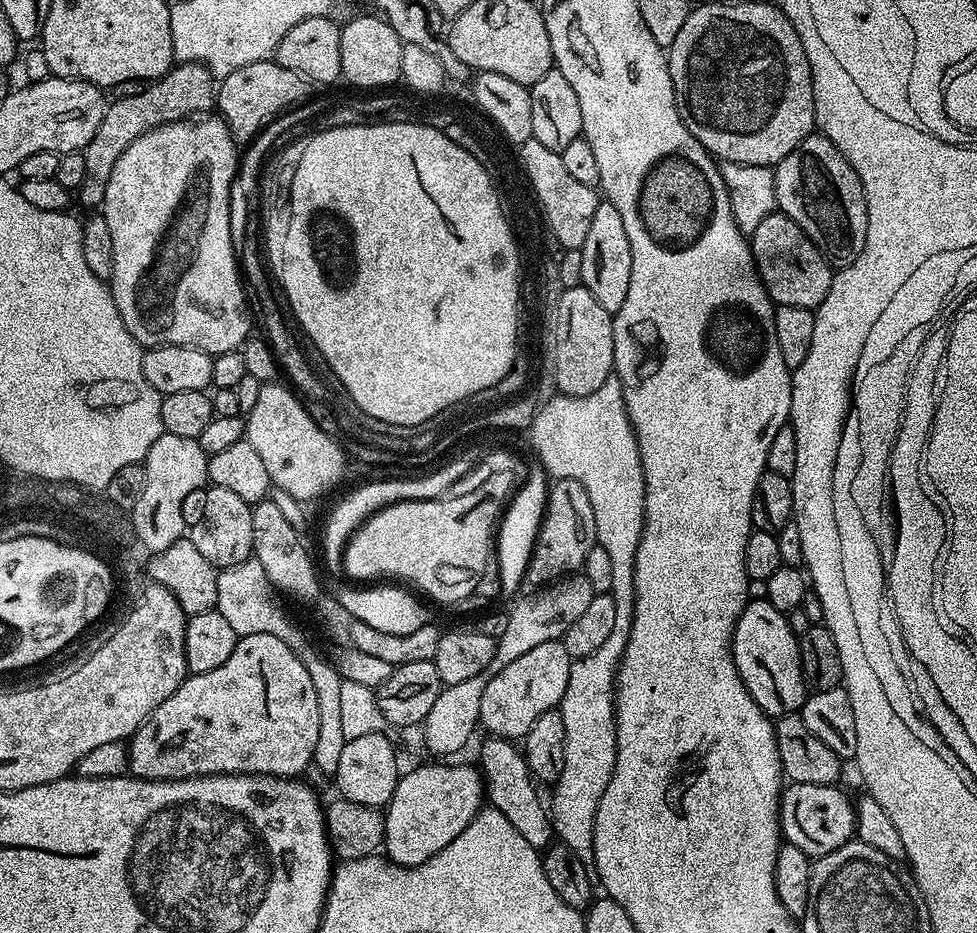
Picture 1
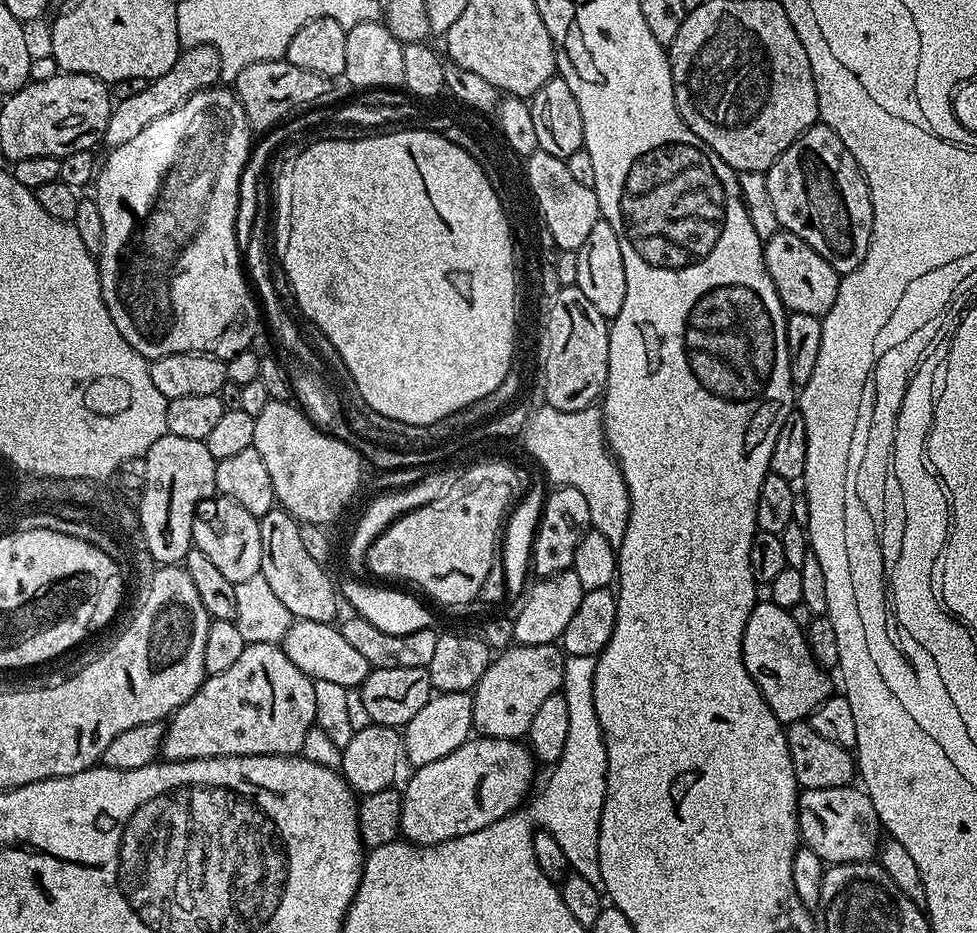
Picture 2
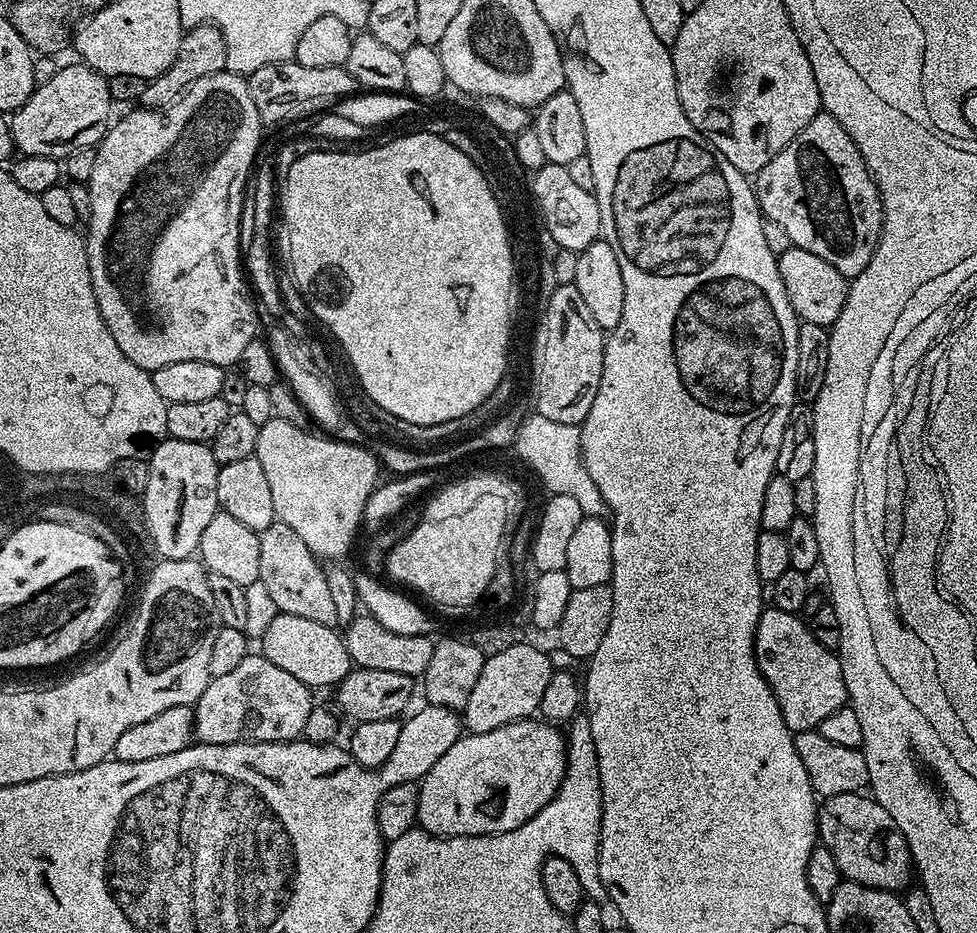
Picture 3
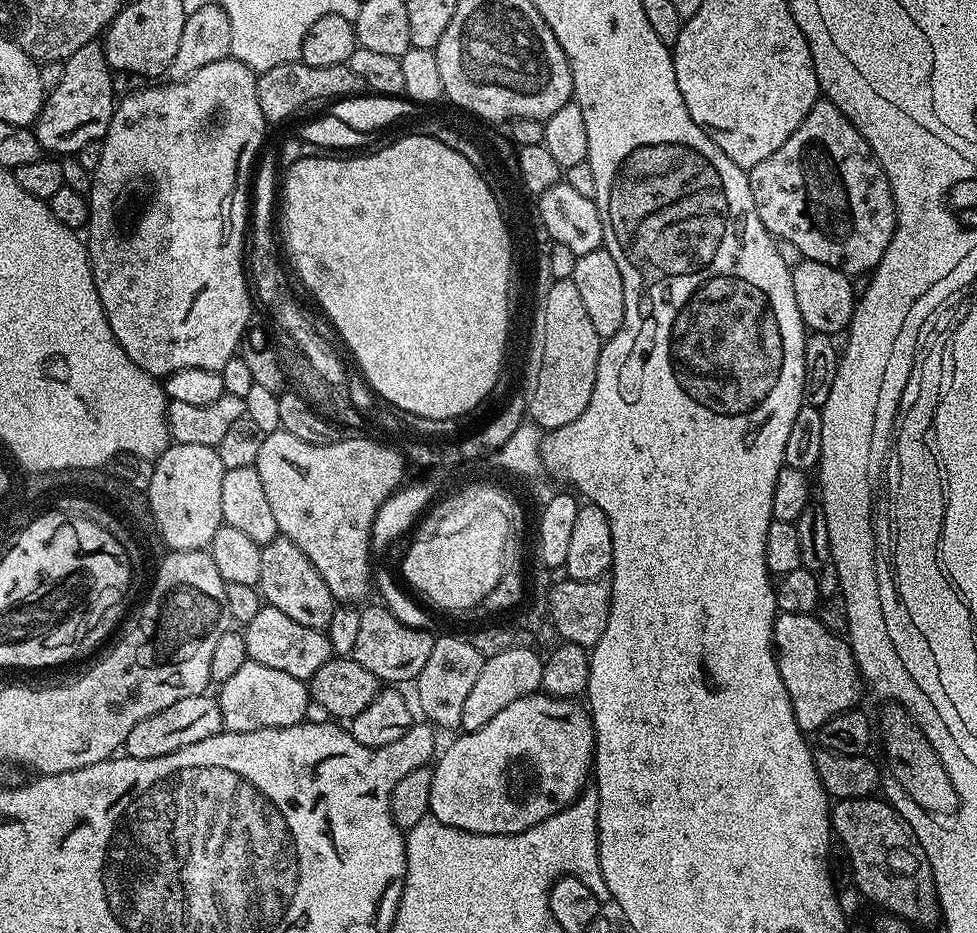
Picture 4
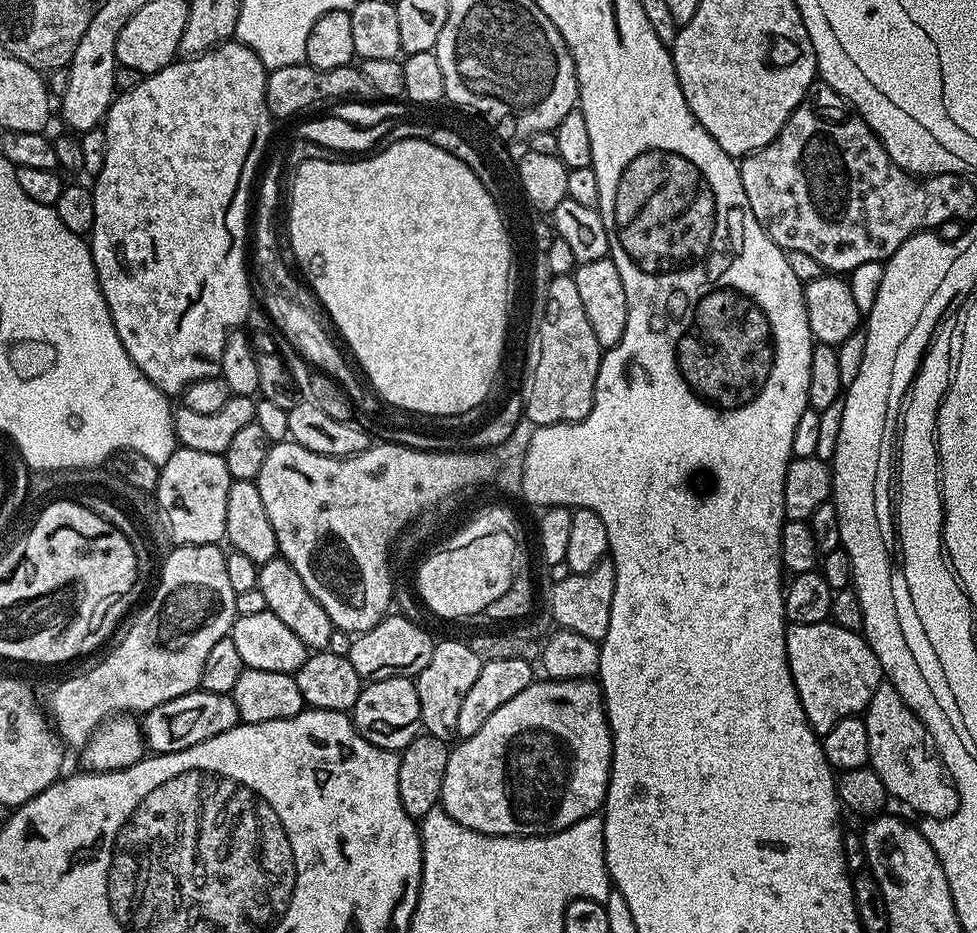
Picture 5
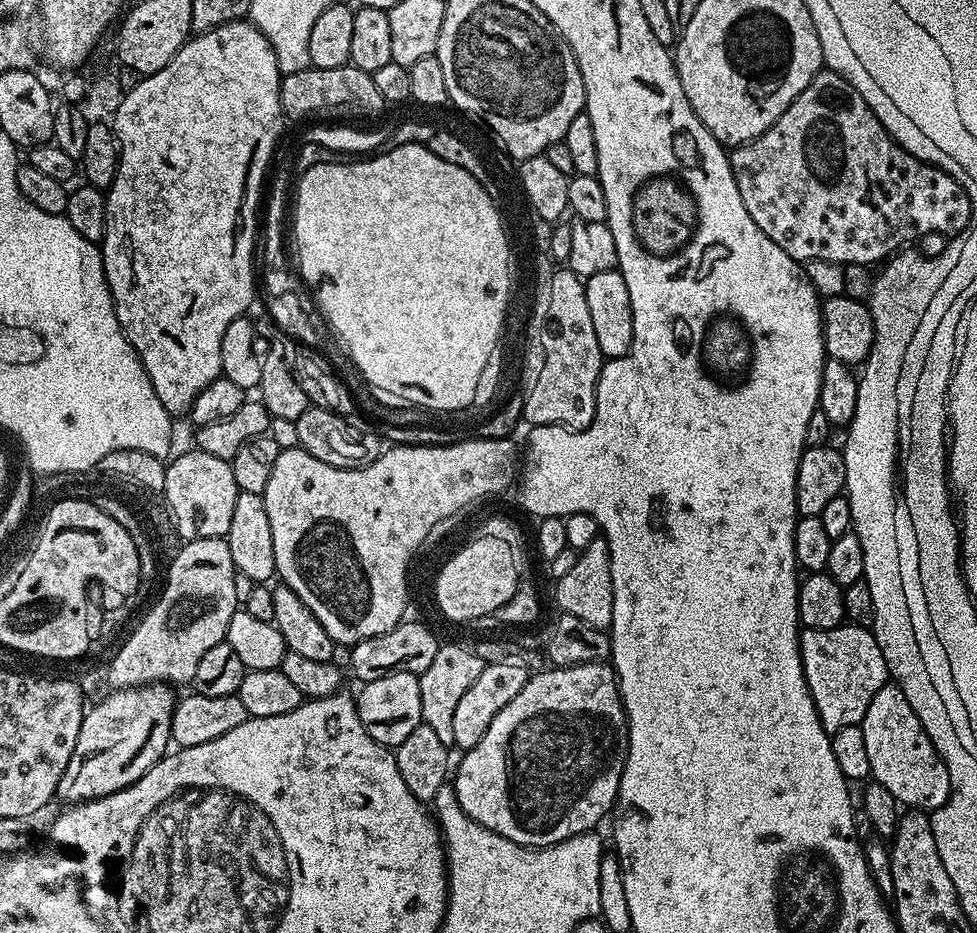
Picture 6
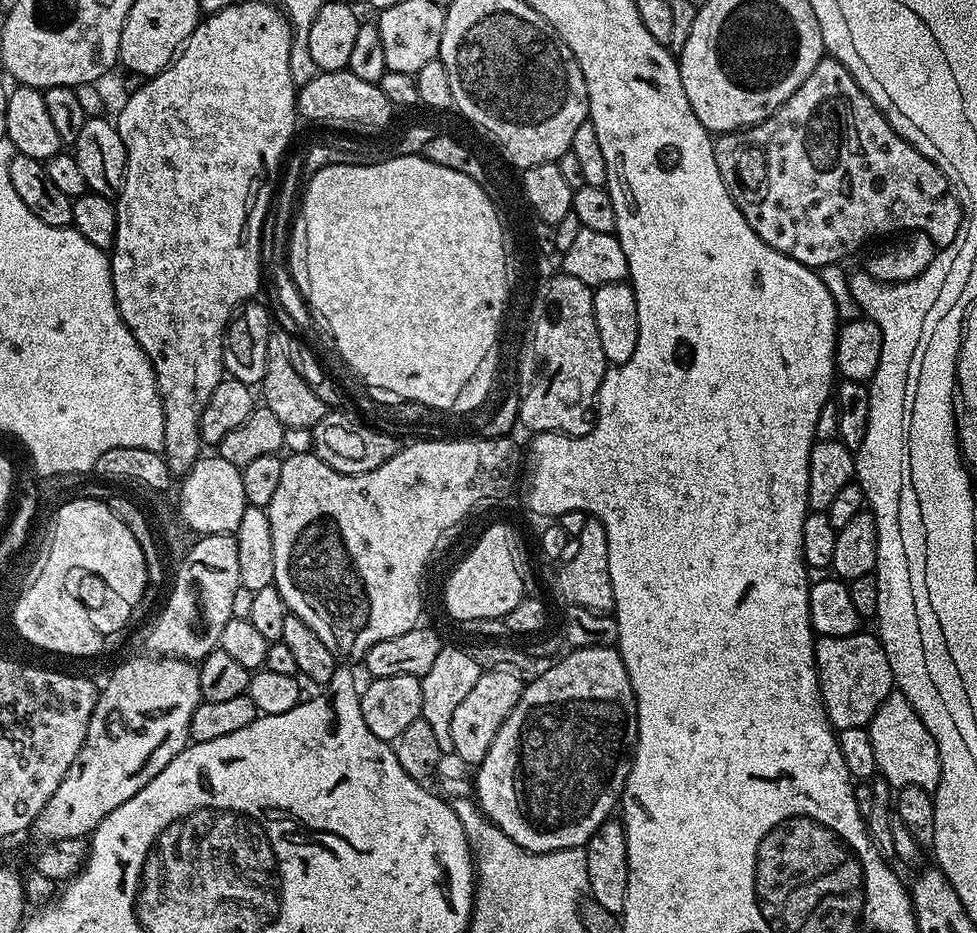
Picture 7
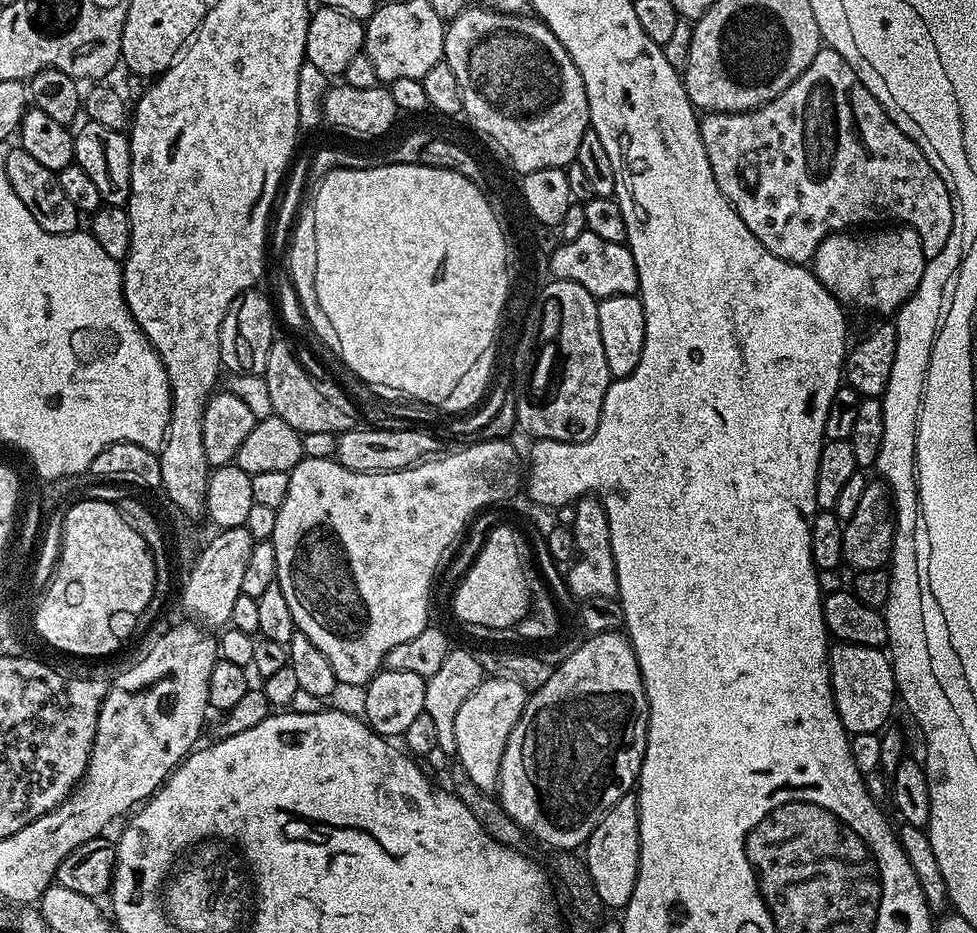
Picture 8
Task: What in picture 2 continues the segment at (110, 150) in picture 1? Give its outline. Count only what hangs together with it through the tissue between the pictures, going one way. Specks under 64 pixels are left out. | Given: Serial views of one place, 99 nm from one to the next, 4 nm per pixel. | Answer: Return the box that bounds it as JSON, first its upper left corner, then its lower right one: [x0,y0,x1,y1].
[103,44,222,149]

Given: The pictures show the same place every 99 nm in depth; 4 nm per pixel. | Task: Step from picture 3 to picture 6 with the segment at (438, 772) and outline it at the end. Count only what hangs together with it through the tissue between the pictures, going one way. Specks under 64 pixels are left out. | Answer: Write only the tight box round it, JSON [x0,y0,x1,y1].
[454,663,628,848]

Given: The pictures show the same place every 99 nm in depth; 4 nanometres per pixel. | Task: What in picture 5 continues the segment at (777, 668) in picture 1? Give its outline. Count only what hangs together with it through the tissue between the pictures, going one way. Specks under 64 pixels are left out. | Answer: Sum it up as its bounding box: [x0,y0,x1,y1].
[786,620,882,737]

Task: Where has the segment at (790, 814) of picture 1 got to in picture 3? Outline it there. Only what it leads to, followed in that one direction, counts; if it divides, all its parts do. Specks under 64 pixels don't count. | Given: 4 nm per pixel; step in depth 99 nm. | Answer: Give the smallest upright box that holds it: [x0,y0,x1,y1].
[816,792,913,894]

